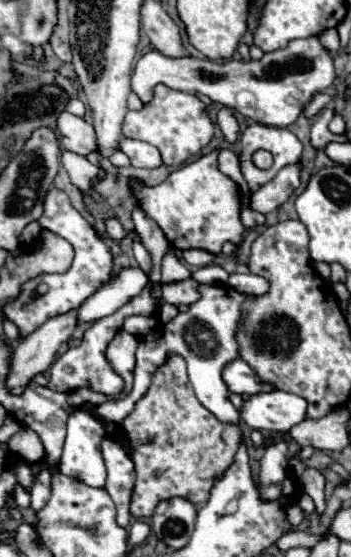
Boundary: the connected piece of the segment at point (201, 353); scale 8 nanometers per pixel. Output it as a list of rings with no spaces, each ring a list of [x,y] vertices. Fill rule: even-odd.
[[[199,285],[199,299],[189,305],[189,311],[177,313],[169,323],[159,325],[153,333],[139,339],[135,353],[135,383],[133,391],[121,401],[107,401],[99,405],[99,415],[109,421],[123,421],[135,407],[135,403],[145,395],[151,385],[151,377],[157,367],[163,363],[167,353],[179,353],[187,361],[189,381],[195,389],[197,399],[223,423],[239,423],[239,411],[229,401],[229,389],[223,383],[221,371],[223,367],[239,357],[239,345],[235,341],[235,329],[241,315],[241,303],[245,295],[235,291],[233,287],[223,285]]]

